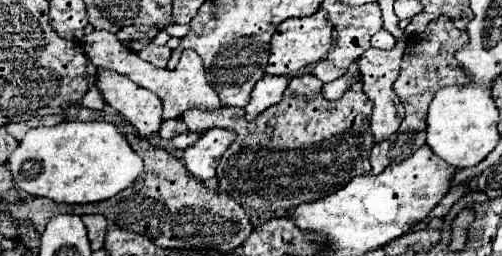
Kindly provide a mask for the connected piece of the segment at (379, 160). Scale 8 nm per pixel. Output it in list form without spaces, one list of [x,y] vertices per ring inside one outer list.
[[[439,17],[427,25],[427,29],[421,35],[409,37],[405,55],[401,61],[401,73],[395,81],[395,93],[399,95],[403,107],[405,107],[405,119],[401,121],[401,129],[397,129],[387,141],[375,143],[371,149],[371,175],[379,175],[387,165],[399,163],[407,159],[411,153],[415,153],[421,145],[425,145],[425,117],[427,107],[433,99],[433,95],[447,85],[463,85],[471,81],[465,71],[455,63],[455,51],[467,43],[469,37],[465,31],[457,29],[449,17]]]

